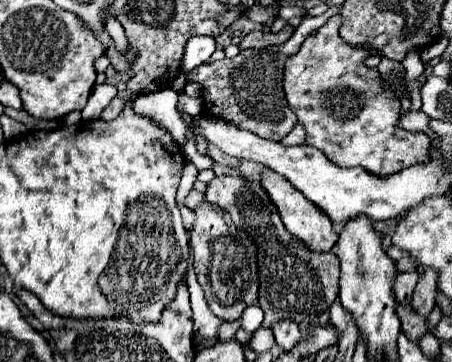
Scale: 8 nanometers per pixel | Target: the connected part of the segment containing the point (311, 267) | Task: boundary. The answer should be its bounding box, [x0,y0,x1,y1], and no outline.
[205,176,339,328]

